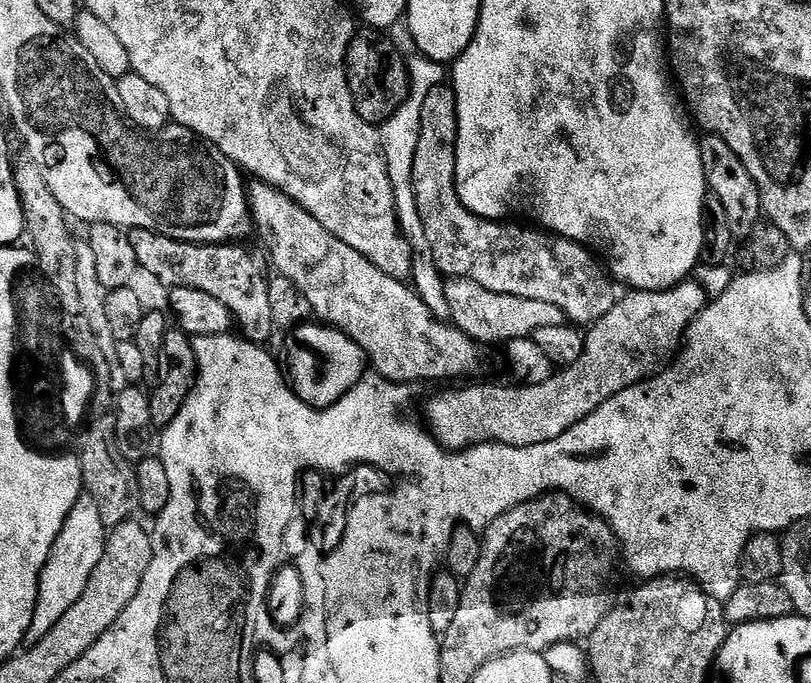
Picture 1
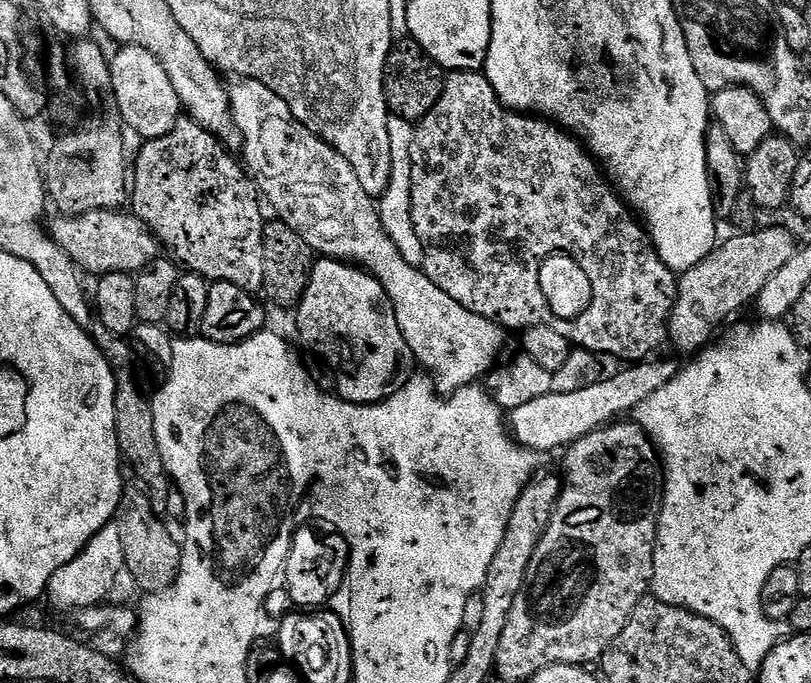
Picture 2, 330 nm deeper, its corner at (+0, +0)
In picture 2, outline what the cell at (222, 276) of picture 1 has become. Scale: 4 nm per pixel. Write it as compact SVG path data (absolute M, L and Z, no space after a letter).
M191 118L181 119L180 123L177 124L171 132L166 133L164 136L157 137L156 140L149 140L143 146L145 148L141 150L140 157L136 160L136 177L133 175L130 180L131 211L150 225L157 241L159 241L163 247L165 244L165 246L173 252L169 253L171 253L185 269L199 273L212 282L226 280L248 289L248 291L253 294L259 293L264 286L264 259L262 258L262 250L264 249L266 216L260 213L262 196L254 183L253 177L246 171L245 165L221 144L217 136L213 136L211 132L206 131L205 128L201 128L200 125Z

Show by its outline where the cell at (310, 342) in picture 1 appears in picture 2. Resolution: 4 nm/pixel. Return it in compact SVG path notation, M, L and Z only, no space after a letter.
M340 258L320 259L313 263L312 276L298 305L300 313L296 316L296 324L300 327L300 336L326 363L333 364L342 375L349 376L354 387L364 392L383 393L392 375L399 370L400 363L410 356L406 338L395 317L395 306L383 285L370 271Z

